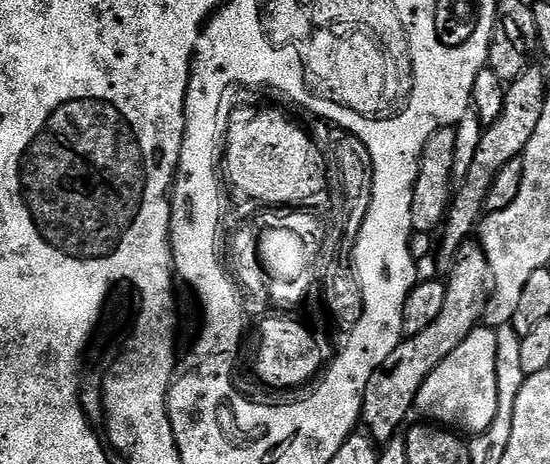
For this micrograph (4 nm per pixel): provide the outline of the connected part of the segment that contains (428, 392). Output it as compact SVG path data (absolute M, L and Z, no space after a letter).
M488 327L473 329L471 335L467 335L467 339L463 339L463 343L459 343L459 347L455 347L455 351L451 351L451 355L444 357L439 367L427 375L417 393L416 412L421 412L425 416L422 418L430 422L465 435L485 433L499 407L496 358L496 332Z

